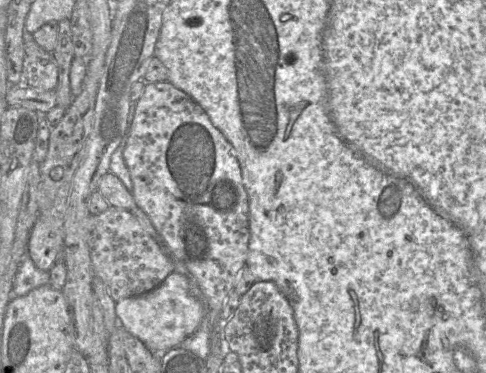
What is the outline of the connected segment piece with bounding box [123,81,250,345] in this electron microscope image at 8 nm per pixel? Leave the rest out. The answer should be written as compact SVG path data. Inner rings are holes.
M170 82L146 83L144 91L138 100L135 114L130 128L123 158L129 170L133 188L132 195L136 205L150 218L157 232L162 236L170 250L184 263L189 272L194 276L202 294L206 299L206 306L210 311L212 327L212 344L221 344L221 311L228 293L233 290L234 283L240 271L247 266L250 244L250 203L247 189L244 184L242 167L237 158L234 147L226 136L212 123L203 108L189 95L173 86Z

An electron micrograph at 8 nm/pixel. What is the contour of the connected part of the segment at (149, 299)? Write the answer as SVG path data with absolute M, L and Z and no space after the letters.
M173 271L153 290L117 301L115 313L121 327L155 354L163 354L197 330L204 316L204 305L192 293L188 279Z

